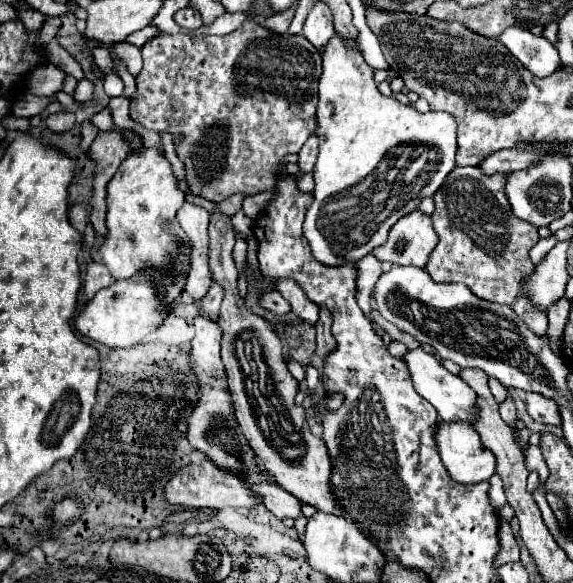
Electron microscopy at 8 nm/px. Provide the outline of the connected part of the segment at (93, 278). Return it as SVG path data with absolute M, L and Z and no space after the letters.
M91 262L91 264L87 266L85 286L83 286L87 298L93 298L95 292L99 292L101 288L107 288L107 286L111 286L111 284L113 284L113 278L111 278L107 266L103 266L103 264L99 264L99 262Z

